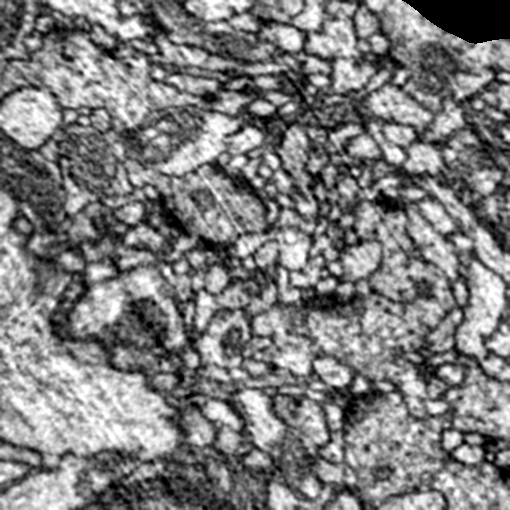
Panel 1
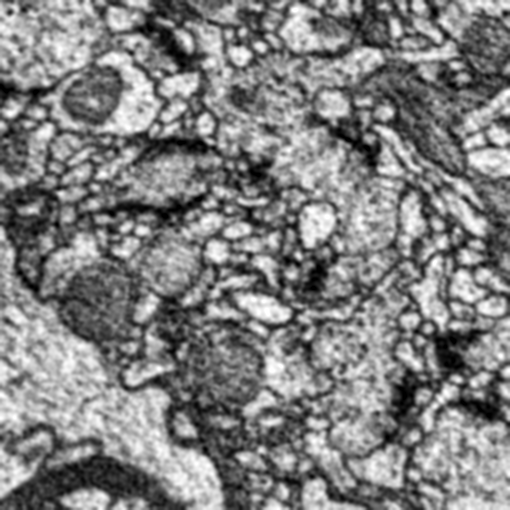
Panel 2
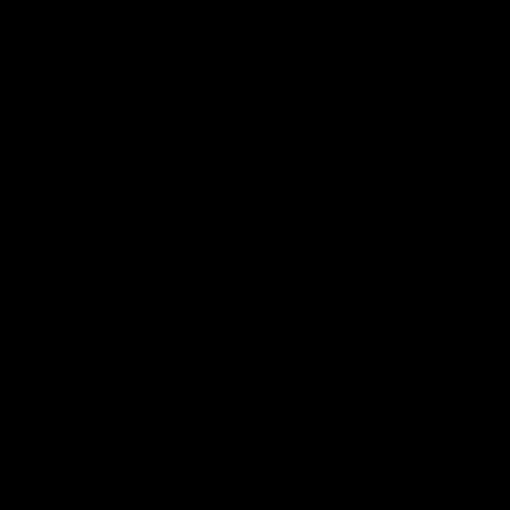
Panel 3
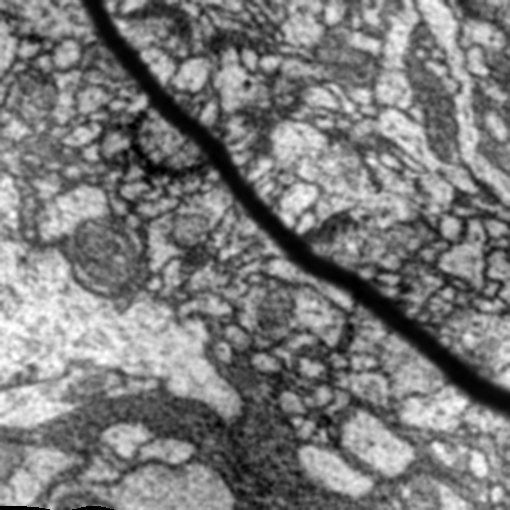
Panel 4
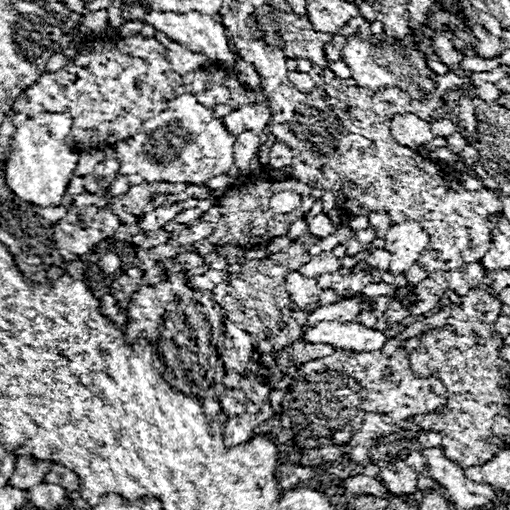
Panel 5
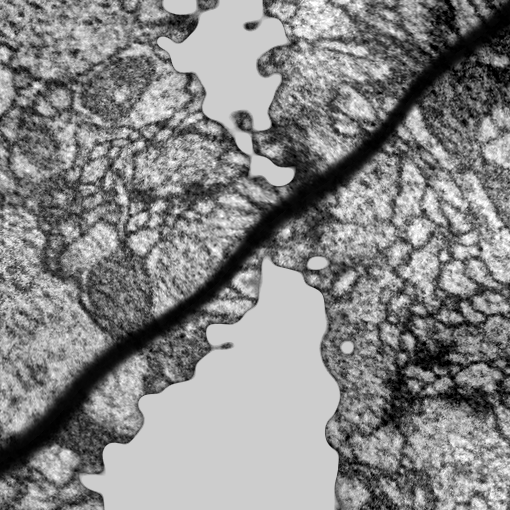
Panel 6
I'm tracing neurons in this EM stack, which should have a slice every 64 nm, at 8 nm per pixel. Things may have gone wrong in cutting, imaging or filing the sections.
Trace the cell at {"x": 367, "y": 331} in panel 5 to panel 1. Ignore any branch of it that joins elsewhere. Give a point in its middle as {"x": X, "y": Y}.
{"x": 329, "y": 371}

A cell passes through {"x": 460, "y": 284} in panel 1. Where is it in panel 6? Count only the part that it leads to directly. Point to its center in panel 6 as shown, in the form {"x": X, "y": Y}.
{"x": 419, "y": 229}

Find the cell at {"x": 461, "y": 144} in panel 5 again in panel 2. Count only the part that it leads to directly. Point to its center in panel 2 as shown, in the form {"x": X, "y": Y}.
{"x": 386, "y": 109}

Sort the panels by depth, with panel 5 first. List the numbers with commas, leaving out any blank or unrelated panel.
5, 2, 6, 4, 1

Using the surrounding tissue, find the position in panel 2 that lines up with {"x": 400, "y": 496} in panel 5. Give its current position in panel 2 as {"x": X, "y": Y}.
{"x": 283, "y": 480}

